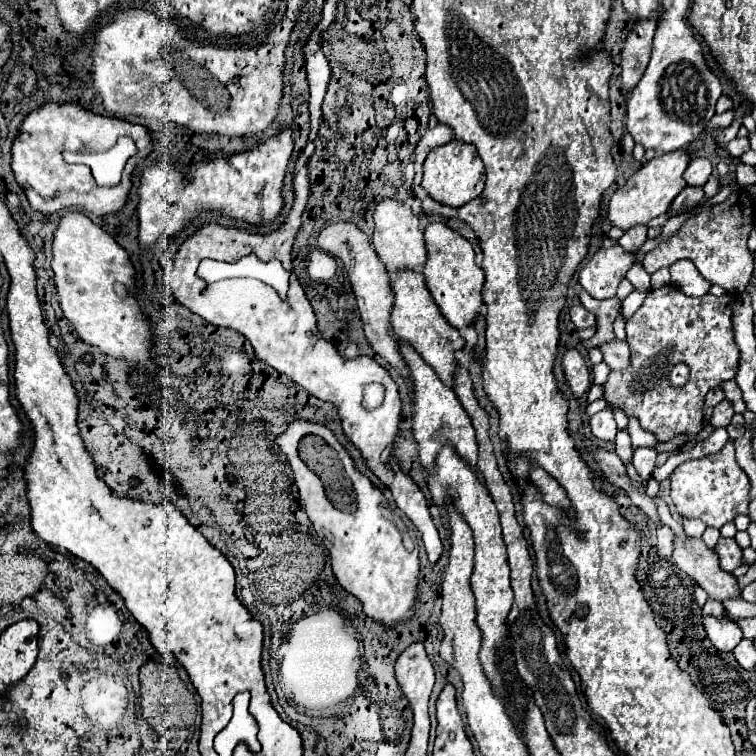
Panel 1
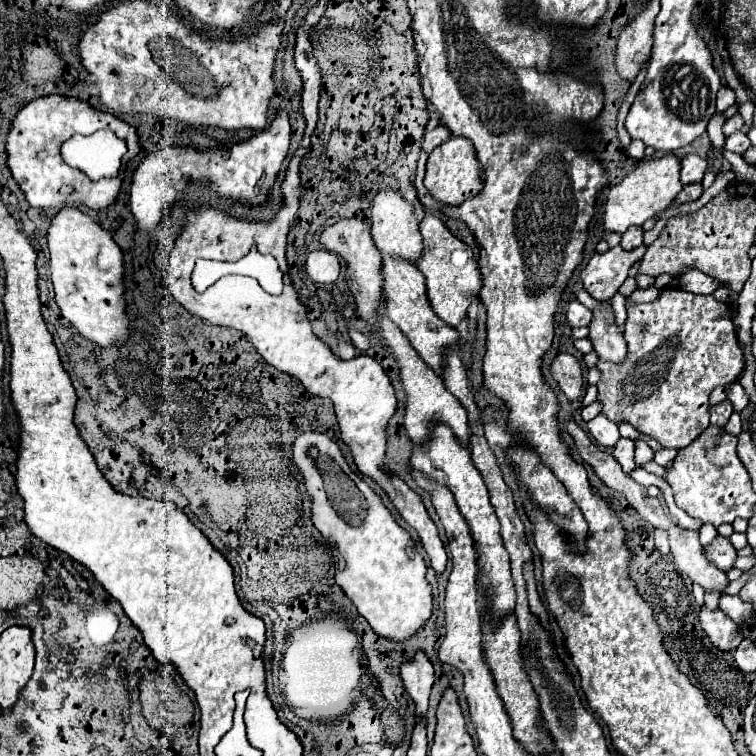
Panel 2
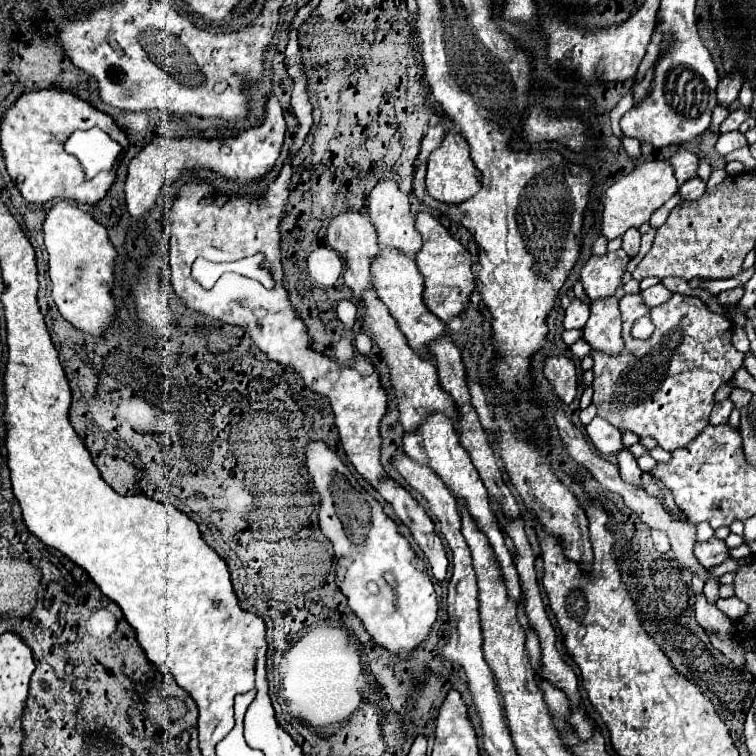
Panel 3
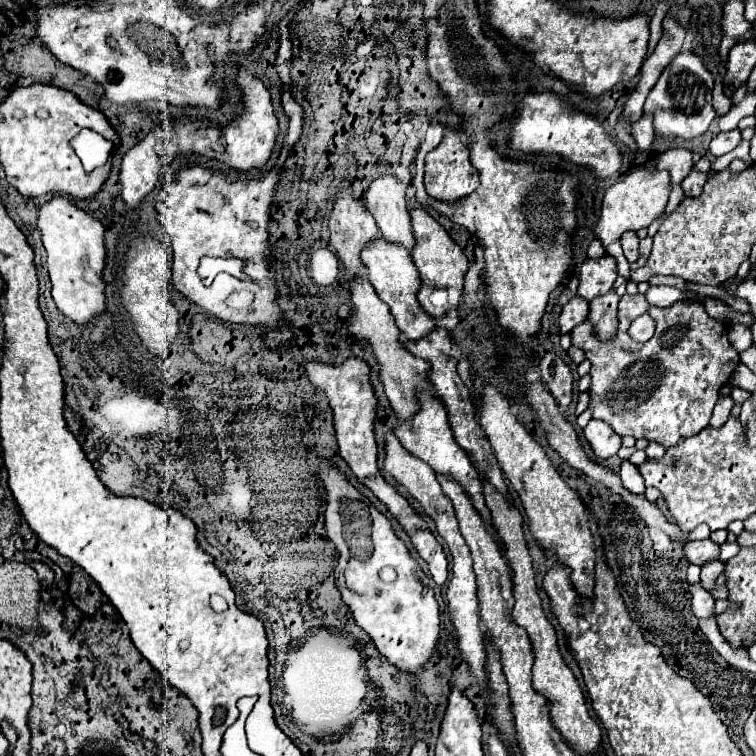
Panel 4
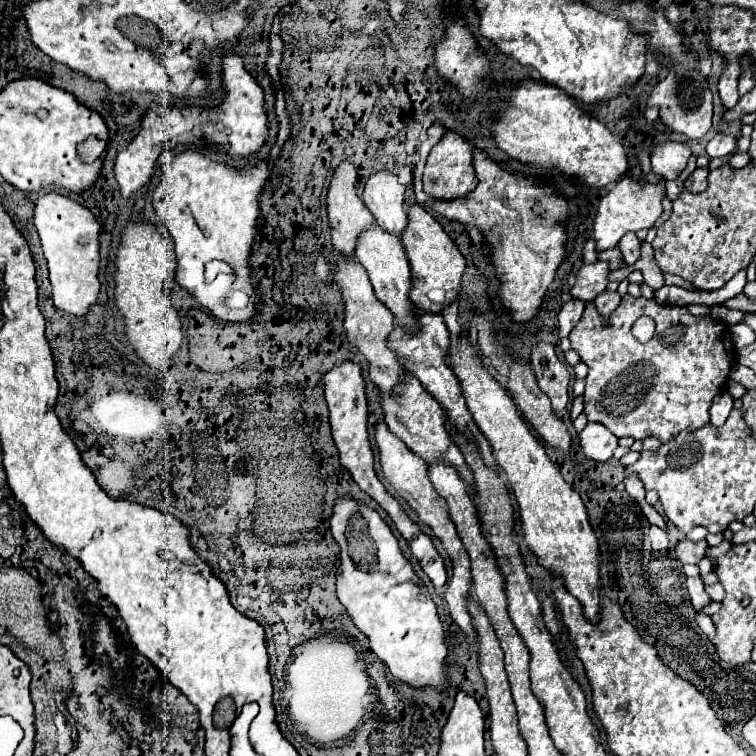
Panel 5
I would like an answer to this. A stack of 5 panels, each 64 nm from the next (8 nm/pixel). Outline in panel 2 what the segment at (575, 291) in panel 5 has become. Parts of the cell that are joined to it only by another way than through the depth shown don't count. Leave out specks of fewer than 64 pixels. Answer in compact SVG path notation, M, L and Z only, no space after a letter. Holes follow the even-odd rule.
M642 244L640 248L626 252L624 248L616 246L604 254L596 252L588 260L584 270L580 272L580 280L586 288L586 292L600 302L612 300L612 296L618 292L620 284L628 278L632 264L644 256L646 248L648 246Z

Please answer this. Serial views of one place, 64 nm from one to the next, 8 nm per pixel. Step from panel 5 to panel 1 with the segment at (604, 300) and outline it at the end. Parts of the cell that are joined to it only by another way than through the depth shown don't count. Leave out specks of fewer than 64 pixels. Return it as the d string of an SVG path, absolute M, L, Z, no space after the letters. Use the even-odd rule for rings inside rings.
M612 340L610 344L600 346L602 354L604 354L604 362L616 372L616 370L626 370L630 366L630 352L628 352L628 344L620 342L620 340Z

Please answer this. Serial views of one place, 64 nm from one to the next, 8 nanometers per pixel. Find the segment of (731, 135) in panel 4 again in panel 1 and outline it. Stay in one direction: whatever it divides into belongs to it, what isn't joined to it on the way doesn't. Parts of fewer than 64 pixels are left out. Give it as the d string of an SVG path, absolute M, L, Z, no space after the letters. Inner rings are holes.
M734 138L732 142L728 142L726 148L732 156L742 156L746 150L750 150L750 142L748 142L748 138Z

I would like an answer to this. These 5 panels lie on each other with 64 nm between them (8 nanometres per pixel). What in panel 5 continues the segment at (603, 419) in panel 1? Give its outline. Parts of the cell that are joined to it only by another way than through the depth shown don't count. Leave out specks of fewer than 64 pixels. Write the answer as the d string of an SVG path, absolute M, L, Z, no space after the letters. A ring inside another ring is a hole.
M590 422L580 432L580 448L586 454L586 458L592 458L596 462L606 462L612 458L612 452L618 446L618 438L604 428L604 424Z

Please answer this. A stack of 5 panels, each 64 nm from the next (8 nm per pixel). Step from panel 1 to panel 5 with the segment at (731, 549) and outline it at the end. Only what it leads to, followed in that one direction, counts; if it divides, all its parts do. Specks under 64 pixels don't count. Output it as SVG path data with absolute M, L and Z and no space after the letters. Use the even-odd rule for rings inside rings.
M682 540L676 546L676 556L684 564L698 564L702 558L706 558L706 550L708 550L708 542L706 540L700 540L700 542Z

